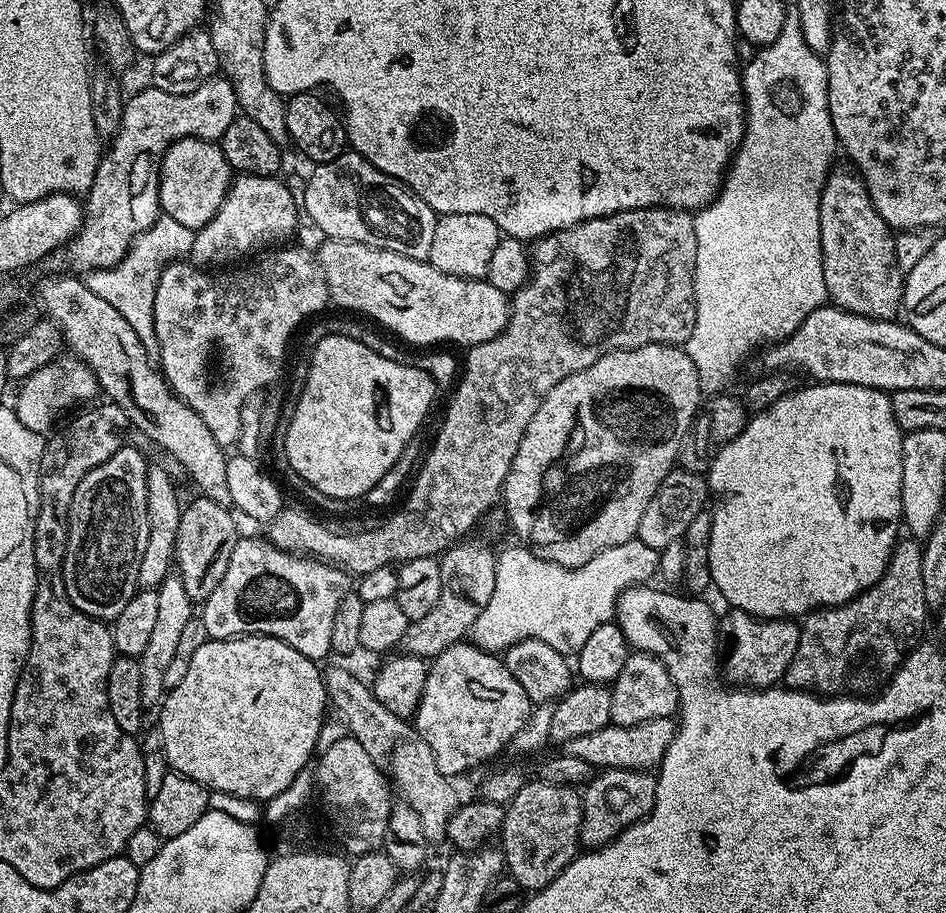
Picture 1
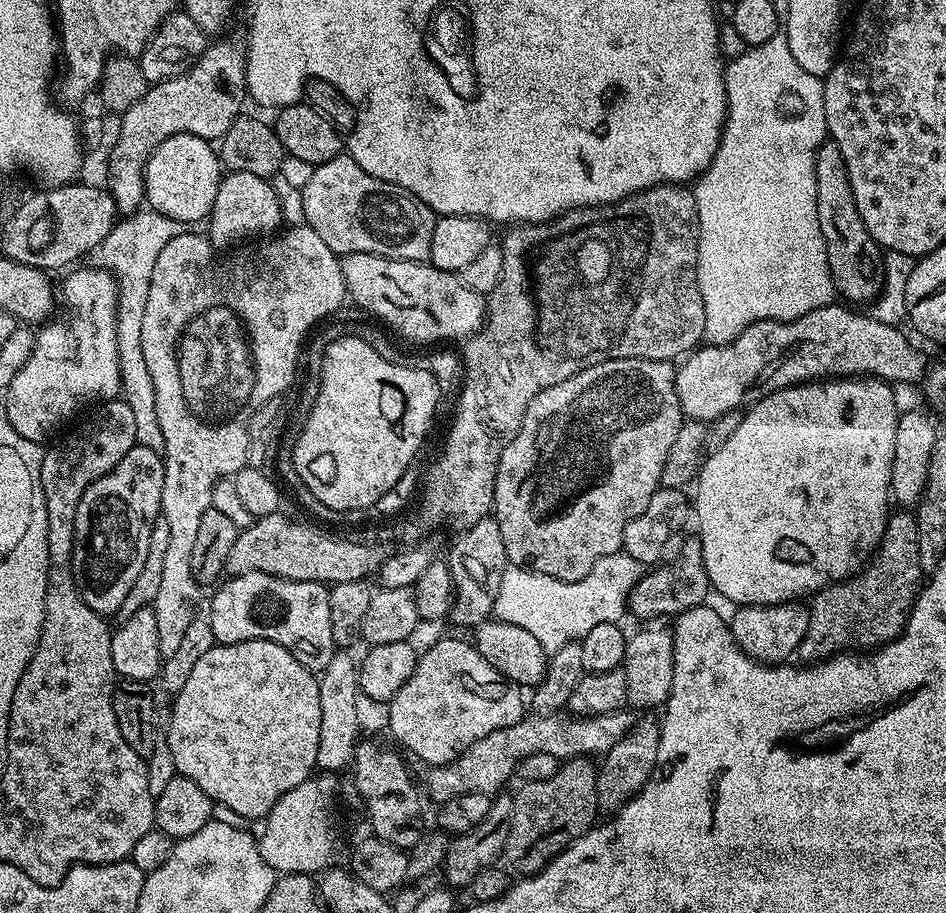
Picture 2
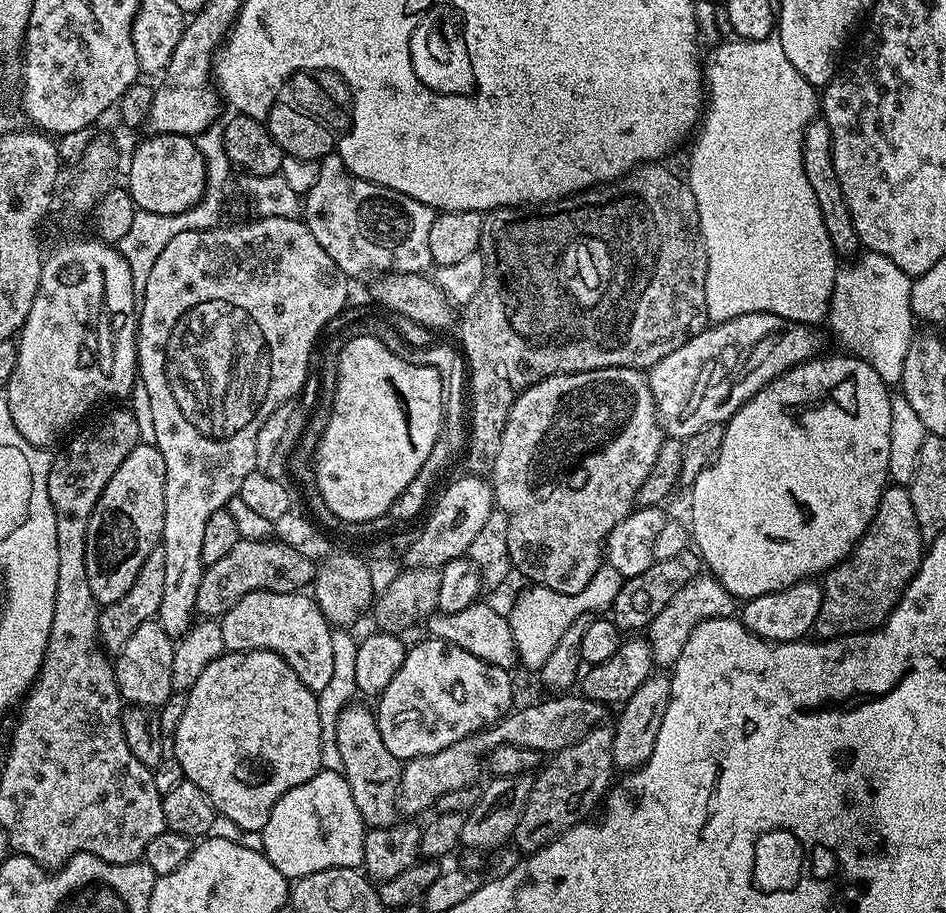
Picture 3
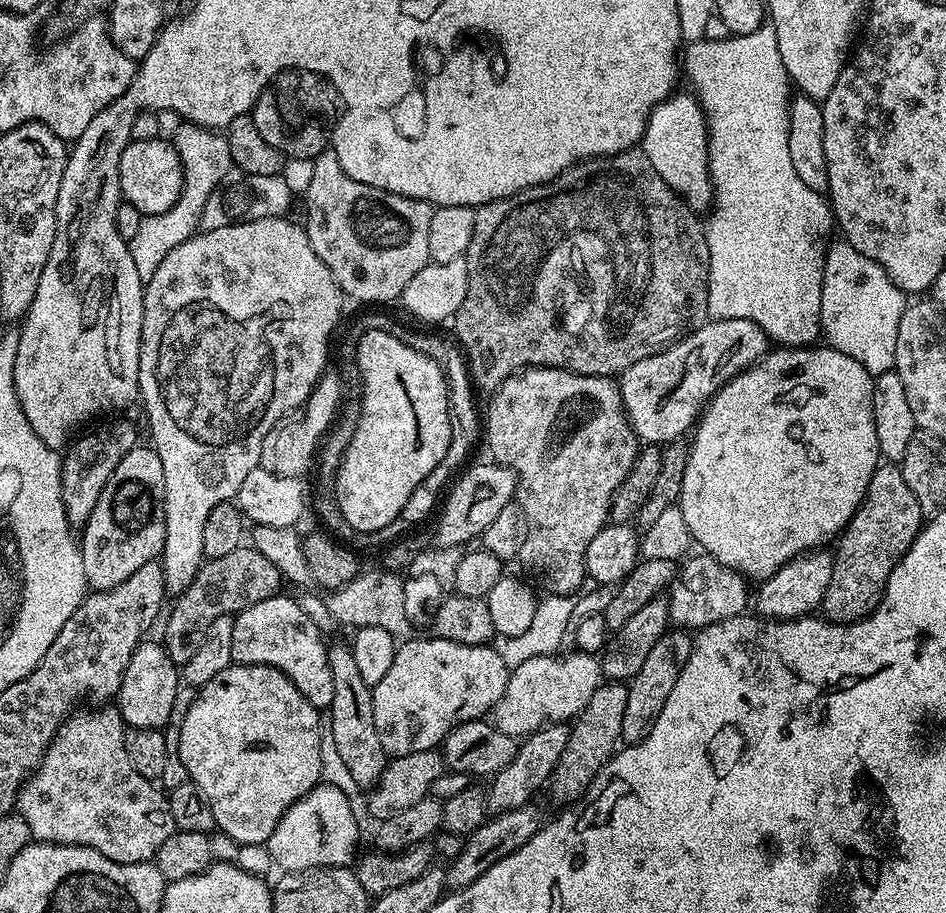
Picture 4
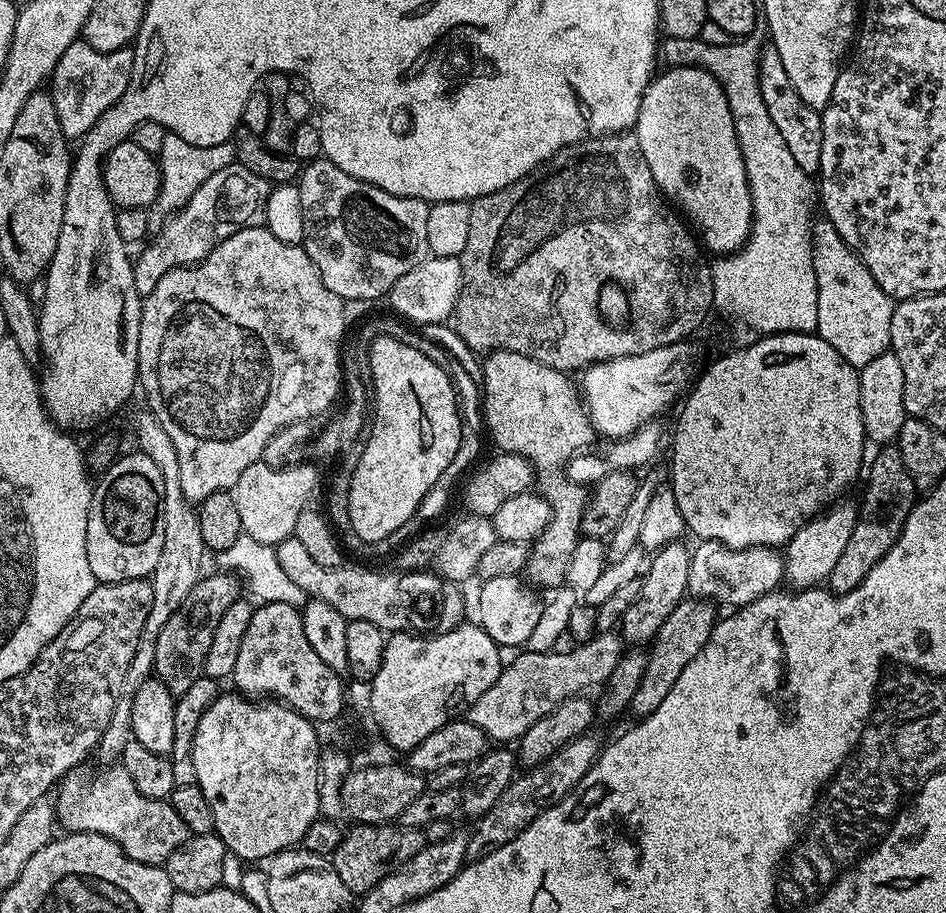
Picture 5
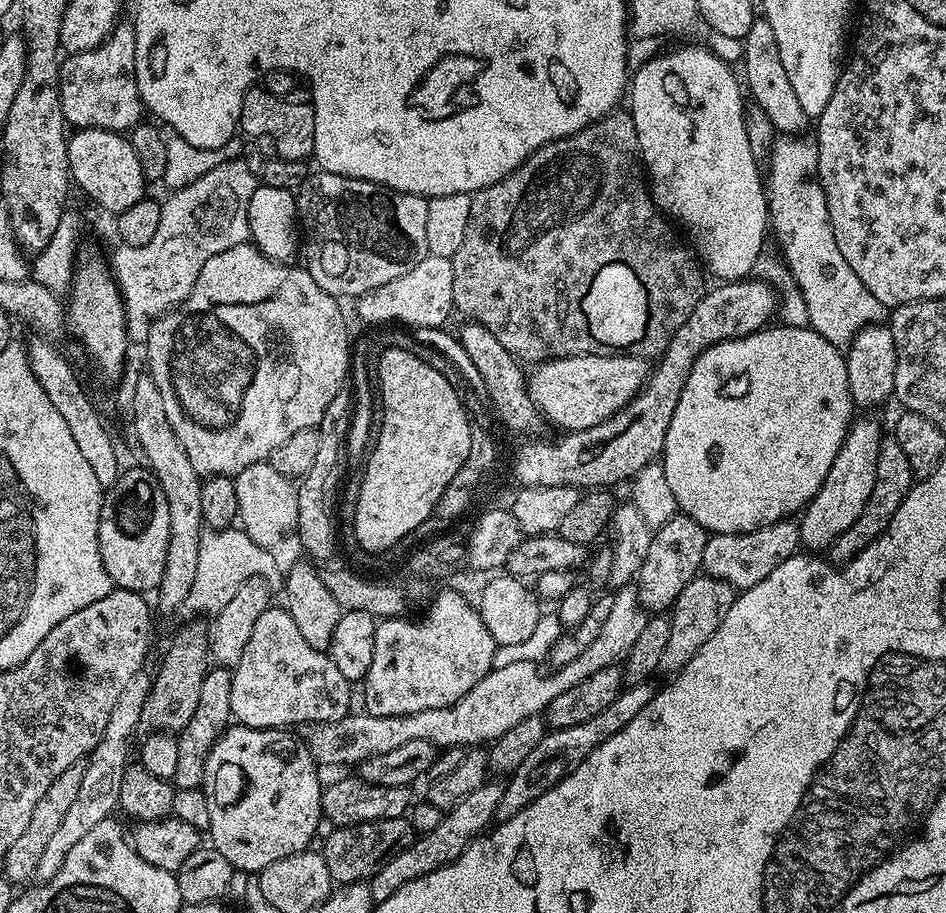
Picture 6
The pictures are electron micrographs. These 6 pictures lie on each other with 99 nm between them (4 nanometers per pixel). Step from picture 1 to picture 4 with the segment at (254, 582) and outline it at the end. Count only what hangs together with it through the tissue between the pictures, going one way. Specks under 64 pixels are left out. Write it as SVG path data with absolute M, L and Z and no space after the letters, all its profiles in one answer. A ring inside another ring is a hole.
M277 594L262 602L246 606L234 617L234 650L232 659L237 664L261 664L277 668L302 690L302 694L318 710L332 704L334 682L330 674L328 644L321 630L298 606L296 598Z

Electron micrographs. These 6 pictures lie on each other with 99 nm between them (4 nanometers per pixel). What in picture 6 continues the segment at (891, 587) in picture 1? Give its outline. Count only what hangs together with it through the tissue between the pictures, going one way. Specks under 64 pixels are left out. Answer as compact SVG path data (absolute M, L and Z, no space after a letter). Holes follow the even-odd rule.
M888 434L880 441L878 450L878 474L874 482L874 490L870 490L870 498L866 498L866 506L862 506L862 514L858 514L858 522L850 526L841 536L835 540L832 547L827 549L826 556L831 563L843 566L859 554L863 548L870 546L886 530L890 518L902 506L906 494L912 488L914 477L910 470L910 461L906 458L906 453L902 451L902 446L898 446L895 435Z

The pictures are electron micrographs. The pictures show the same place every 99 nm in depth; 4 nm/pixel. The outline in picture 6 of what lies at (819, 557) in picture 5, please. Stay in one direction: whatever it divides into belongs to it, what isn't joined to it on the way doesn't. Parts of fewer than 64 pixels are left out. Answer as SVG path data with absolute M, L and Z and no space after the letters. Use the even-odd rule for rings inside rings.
M864 414L853 419L848 428L846 438L842 442L842 450L838 450L838 458L834 458L834 466L830 466L830 474L826 474L826 482L814 494L814 498L803 509L799 519L800 542L808 550L827 550L843 532L850 530L854 522L858 522L858 514L862 514L862 506L866 506L866 498L870 498L870 490L874 490L874 482L878 474L878 450L882 439L880 424L871 420L871 415Z

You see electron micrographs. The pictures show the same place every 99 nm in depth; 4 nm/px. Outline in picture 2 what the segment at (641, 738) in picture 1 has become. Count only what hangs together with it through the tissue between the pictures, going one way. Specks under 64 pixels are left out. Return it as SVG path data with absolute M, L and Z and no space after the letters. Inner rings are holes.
M561 710L525 715L524 719L514 722L514 726L506 726L502 730L486 734L486 738L478 738L478 742L470 745L456 760L429 767L428 796L436 800L437 805L441 805L450 798L458 798L458 794L499 793L503 789L500 787L508 779L513 779L522 758L530 758L530 754L535 752L550 754L561 762L576 757L603 757L604 753L618 746L621 738L633 731L634 716L631 714L633 715L631 711L621 710L597 716L578 716Z

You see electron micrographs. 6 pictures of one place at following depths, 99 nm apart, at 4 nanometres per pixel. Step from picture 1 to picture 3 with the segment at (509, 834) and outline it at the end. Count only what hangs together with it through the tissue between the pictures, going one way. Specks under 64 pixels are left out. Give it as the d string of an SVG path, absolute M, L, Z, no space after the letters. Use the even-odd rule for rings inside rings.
M608 726L591 728L583 738L570 746L564 747L551 757L552 762L547 764L533 777L530 797L527 798L526 809L515 827L513 843L522 850L521 853L531 854L544 848L552 840L556 840L566 830L573 828L584 819L587 819L603 801L611 787L616 767L613 762L613 729Z

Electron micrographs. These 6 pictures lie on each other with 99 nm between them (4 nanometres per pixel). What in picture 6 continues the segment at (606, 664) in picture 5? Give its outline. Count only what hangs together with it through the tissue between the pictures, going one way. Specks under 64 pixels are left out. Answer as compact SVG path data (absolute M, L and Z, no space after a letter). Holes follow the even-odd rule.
M635 587L620 588L612 596L610 615L602 622L602 631L598 638L578 654L578 658L568 660L561 668L552 668L548 673L540 672L541 665L537 661L514 662L511 666L493 668L458 702L448 708L438 710L418 710L418 714L405 716L371 716L367 710L338 718L334 722L314 722L301 724L298 735L310 750L317 765L352 764L358 766L366 758L374 758L378 754L387 754L397 746L406 742L430 742L437 749L443 750L453 746L484 746L498 739L506 730L518 726L531 716L539 716L570 686L578 686L595 674L597 670L606 670L606 666L620 664L634 646L635 640L642 635L649 613L640 604L640 595Z

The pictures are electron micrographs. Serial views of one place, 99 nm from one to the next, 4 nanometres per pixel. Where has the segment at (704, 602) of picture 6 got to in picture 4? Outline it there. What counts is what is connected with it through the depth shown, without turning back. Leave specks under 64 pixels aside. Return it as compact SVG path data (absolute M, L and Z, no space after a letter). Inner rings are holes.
M669 630L654 642L650 654L646 654L646 662L642 662L642 670L627 681L628 697L626 698L626 714L622 714L622 737L628 742L639 742L654 726L658 714L662 714L662 706L666 706L666 698L670 698L670 690L674 690L674 682L678 682L678 674L682 674L682 666L686 658L690 658L693 637L684 630Z

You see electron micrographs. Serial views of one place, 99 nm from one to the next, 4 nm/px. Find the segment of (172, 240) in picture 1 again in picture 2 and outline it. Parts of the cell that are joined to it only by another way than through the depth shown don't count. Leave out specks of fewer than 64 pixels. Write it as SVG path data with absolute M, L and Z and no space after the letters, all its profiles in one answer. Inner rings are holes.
M137 210L117 219L116 225L106 234L103 242L90 253L93 265L111 272L116 280L116 341L120 355L120 383L122 399L134 410L136 443L150 450L163 453L164 439L158 426L158 410L154 398L154 378L146 366L146 354L142 354L142 313L146 311L146 298L150 294L150 278L154 274L154 262L166 247L170 238L178 238L183 232L205 235L205 221L178 222L151 210Z

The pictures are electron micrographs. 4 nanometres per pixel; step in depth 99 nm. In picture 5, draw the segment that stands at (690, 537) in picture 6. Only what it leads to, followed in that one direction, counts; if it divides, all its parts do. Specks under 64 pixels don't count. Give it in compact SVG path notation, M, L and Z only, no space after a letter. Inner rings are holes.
M684 542L672 543L653 551L642 572L640 589L630 602L624 619L618 625L619 635L628 646L647 645L656 636L656 632L670 618L674 606L678 606L688 596L688 579L690 578L690 558L692 553L689 545Z

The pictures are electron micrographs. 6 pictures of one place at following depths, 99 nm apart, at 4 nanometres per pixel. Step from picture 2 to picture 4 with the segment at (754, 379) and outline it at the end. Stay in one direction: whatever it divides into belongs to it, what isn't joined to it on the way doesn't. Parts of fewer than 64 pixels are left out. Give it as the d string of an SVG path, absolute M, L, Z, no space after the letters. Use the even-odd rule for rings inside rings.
M709 319L698 330L694 330L683 340L677 340L665 348L659 356L642 358L642 362L634 362L619 377L620 396L624 400L624 412L633 430L636 431L637 441L648 446L663 446L670 440L679 440L700 419L707 403L716 395L723 384L732 380L739 372L752 367L756 361L769 351L770 339L764 331L749 320L713 320Z

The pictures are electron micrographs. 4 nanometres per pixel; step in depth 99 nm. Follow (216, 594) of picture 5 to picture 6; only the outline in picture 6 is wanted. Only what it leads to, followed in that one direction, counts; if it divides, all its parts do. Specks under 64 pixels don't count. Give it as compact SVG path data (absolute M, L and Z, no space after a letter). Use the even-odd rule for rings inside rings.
M207 623L188 624L169 642L164 661L152 676L152 690L146 698L146 706L142 706L140 728L145 733L179 734L186 722L194 718L194 710L198 710L198 698L202 694L204 675L210 667L209 632Z

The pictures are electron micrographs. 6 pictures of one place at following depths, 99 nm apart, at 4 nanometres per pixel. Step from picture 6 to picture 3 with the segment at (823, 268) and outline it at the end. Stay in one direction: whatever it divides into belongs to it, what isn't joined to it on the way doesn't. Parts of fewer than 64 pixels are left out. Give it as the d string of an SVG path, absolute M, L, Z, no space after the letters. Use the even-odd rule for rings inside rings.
M865 251L864 256L857 255L855 258L857 260L852 260L849 264L841 263L836 269L836 277L834 278L834 286L832 287L832 297L828 303L828 314L826 317L826 324L832 327L832 332L845 344L847 351L851 355L858 356L860 359L865 360L866 363L876 371L878 378L882 378L882 382L889 386L899 385L900 379L902 378L902 366L906 362L906 350L910 346L912 337L914 335L914 329L912 329L912 324L914 325L914 317L912 315L912 281L913 277L908 276L903 272L898 266L894 266L894 262L890 262L890 258L886 258L882 254L877 252Z

